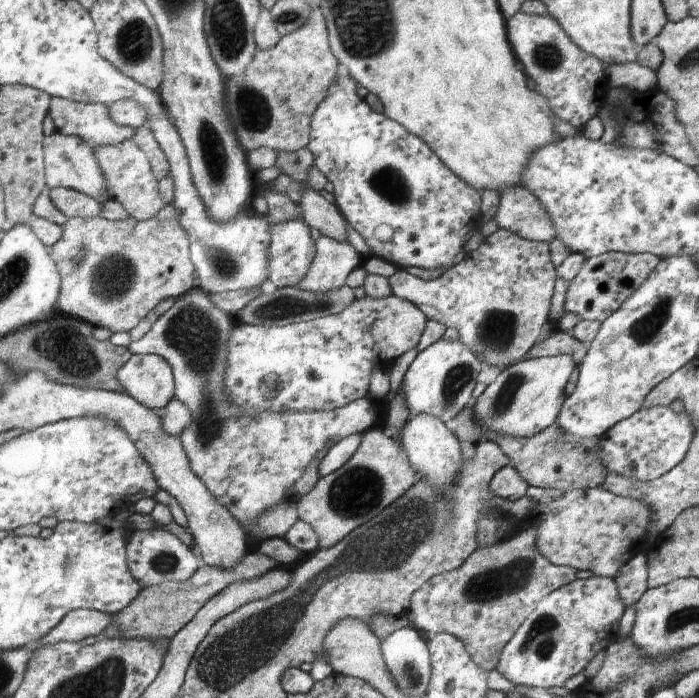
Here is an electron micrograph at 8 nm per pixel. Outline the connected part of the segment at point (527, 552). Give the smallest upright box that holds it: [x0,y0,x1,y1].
[406,521,576,671]

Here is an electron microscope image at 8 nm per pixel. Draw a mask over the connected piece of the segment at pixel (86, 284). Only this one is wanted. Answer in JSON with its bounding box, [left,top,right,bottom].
[49,204,194,332]

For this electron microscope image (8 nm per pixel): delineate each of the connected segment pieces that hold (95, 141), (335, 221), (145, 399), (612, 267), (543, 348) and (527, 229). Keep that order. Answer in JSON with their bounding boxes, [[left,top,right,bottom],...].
[[48,97,136,148],[298,184,349,242],[118,355,175,411],[564,251,661,323],[525,330,588,365],[494,186,556,242]]

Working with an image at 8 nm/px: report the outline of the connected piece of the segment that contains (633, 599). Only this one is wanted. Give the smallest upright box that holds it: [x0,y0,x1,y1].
[614,549,649,607]

